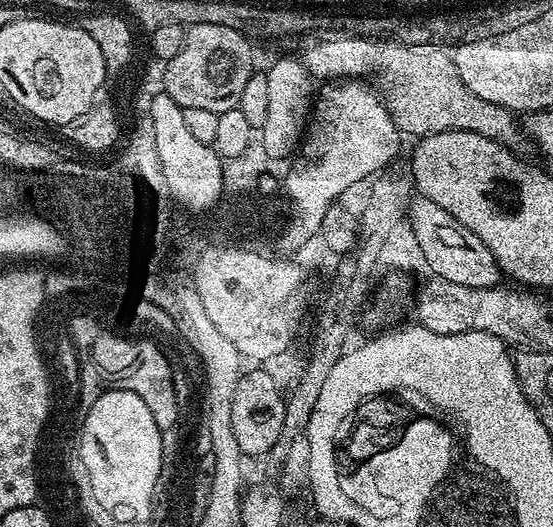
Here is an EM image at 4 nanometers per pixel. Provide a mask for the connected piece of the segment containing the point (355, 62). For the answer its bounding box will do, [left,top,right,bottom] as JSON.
[305,35,521,146]

